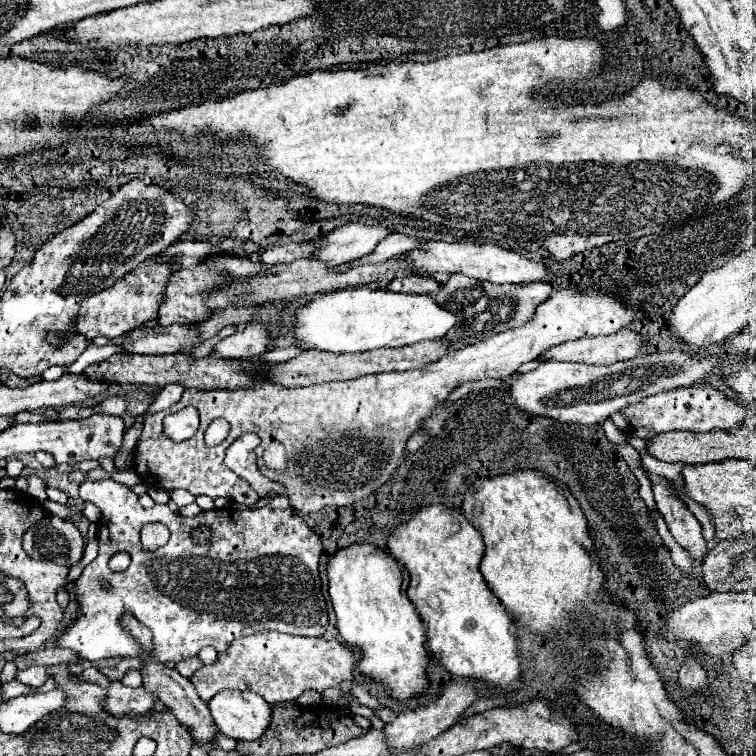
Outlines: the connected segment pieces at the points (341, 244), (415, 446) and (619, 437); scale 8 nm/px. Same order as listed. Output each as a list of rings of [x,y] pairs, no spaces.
[[[354,222],[326,234],[322,240],[322,246],[316,250],[314,256],[326,262],[328,266],[352,262],[372,254],[376,244],[384,240],[388,234],[390,230],[382,224],[368,226],[362,222]]]
[[[417,432],[413,434],[406,444],[406,454],[415,453],[419,448],[424,446],[429,439],[430,437],[428,434],[424,432]]]
[[[612,418],[604,420],[604,422],[602,422],[602,428],[604,428],[604,432],[606,432],[606,438],[608,438],[612,444],[628,444],[626,432],[620,432],[620,428],[616,428],[616,424],[612,424]]]

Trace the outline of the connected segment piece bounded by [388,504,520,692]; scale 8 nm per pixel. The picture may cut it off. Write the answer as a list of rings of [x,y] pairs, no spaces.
[[[432,504],[392,530],[388,550],[410,572],[408,598],[426,628],[432,656],[456,676],[482,678],[504,692],[518,688],[520,660],[512,632],[514,620],[478,570],[484,556],[480,532],[464,518],[456,518],[446,508]]]

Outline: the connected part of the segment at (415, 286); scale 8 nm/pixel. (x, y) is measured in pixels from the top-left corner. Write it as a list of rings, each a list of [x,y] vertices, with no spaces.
[[[406,274],[406,276],[396,276],[390,284],[388,290],[392,292],[410,292],[410,294],[436,294],[440,290],[440,282],[436,282],[430,276],[416,276],[416,274]]]

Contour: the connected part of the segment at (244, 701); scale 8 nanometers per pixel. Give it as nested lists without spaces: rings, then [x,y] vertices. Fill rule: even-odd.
[[[224,690],[208,702],[208,708],[220,732],[238,742],[260,740],[272,722],[270,704],[254,692]]]

